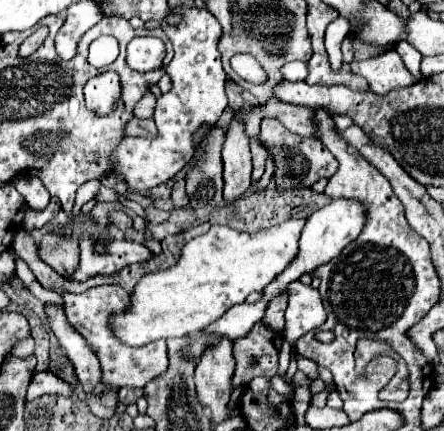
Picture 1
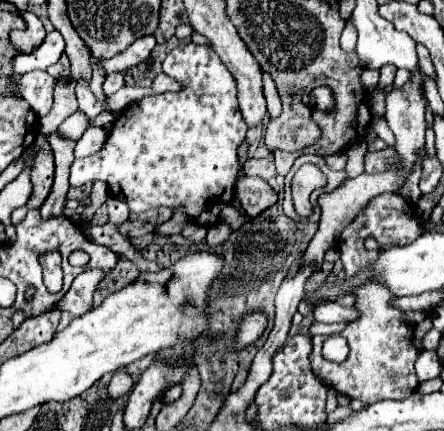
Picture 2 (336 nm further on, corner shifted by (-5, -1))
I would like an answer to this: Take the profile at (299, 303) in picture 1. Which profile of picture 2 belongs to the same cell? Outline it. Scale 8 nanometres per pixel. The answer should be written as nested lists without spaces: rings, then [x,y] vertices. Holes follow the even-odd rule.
[[[320,304],[320,308],[314,308],[314,318],[316,322],[354,322],[358,318],[358,310],[352,308],[344,308],[340,304]]]

